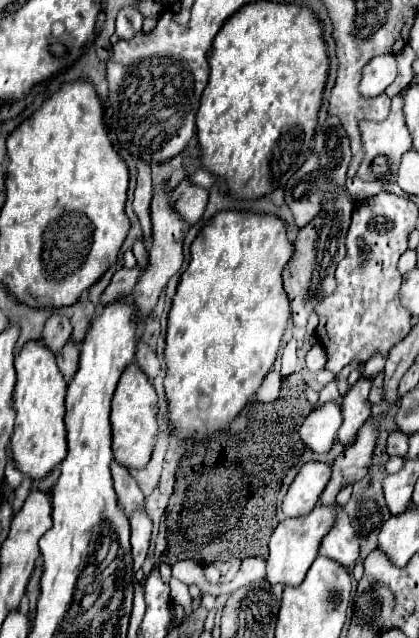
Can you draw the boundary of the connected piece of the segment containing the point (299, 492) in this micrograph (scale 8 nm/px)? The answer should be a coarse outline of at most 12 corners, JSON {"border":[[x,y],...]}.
{"border":[[307,462],[283,498],[285,516],[305,516],[319,502],[331,466]]}

